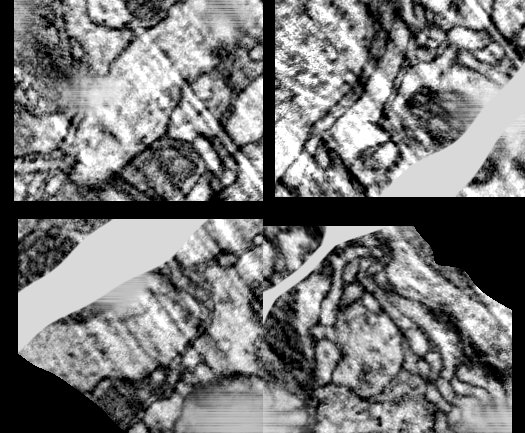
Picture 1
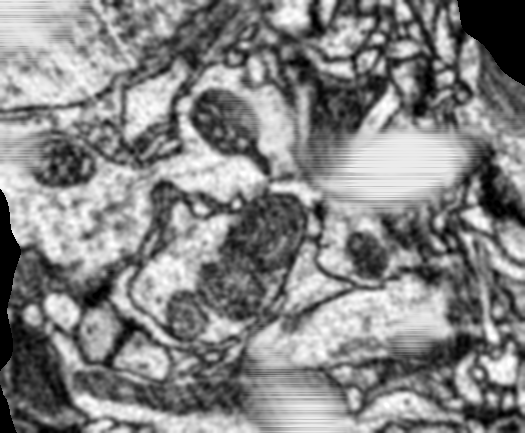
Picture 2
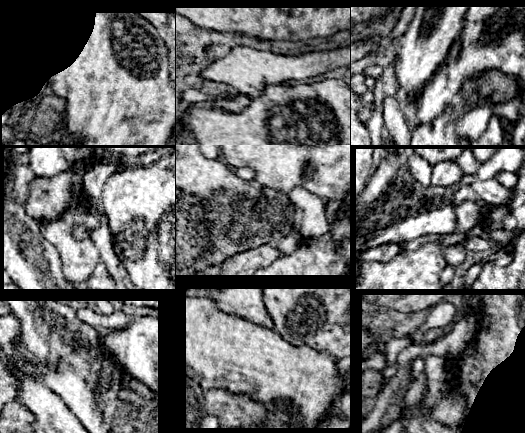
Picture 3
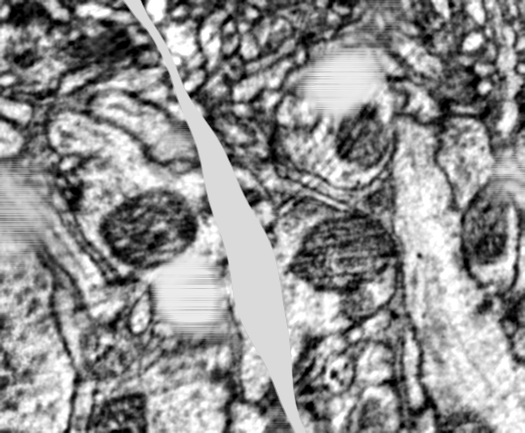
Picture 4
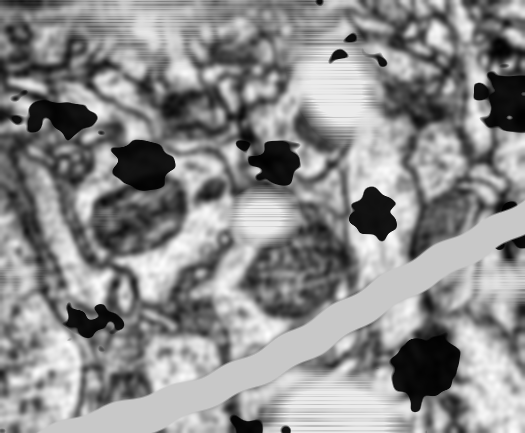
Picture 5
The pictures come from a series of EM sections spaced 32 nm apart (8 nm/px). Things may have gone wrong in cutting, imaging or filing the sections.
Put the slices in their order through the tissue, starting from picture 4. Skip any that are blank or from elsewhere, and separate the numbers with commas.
4, 5, 1, 3, 2

